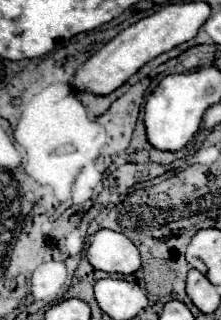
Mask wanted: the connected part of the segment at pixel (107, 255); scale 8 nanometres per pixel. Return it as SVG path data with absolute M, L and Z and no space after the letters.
M97 231L87 247L89 263L111 275L131 275L141 267L141 257L133 241L117 231Z

